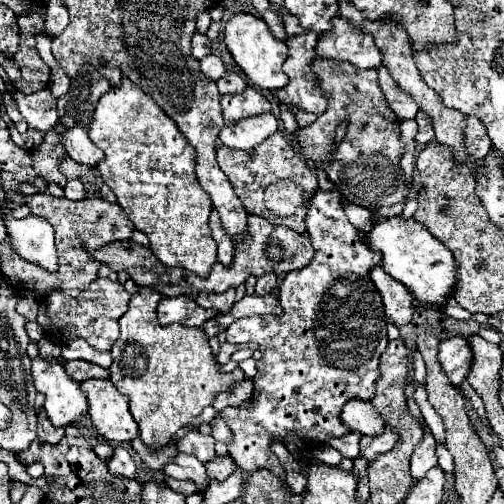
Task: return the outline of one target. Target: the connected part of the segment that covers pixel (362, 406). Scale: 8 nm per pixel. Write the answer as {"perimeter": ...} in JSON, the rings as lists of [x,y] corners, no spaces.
{"perimeter":[[[352,399],[344,405],[342,423],[350,431],[358,431],[362,435],[378,435],[384,431],[386,425],[380,413],[376,413],[374,405],[370,401],[360,401],[360,399]]]}

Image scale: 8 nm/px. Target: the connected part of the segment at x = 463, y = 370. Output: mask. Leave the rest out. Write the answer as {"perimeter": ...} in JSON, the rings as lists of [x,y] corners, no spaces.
{"perimeter":[[[452,337],[440,343],[438,359],[450,381],[458,387],[470,373],[474,353],[470,353],[470,343],[466,337]]]}

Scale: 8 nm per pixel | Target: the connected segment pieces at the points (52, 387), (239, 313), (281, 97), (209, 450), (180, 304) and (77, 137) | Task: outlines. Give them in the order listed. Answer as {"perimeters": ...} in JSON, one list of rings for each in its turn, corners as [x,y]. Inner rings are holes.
{"perimeters":[[[[36,357],[32,359],[32,381],[38,389],[38,393],[46,395],[44,401],[44,409],[48,413],[48,419],[52,421],[54,427],[66,427],[66,425],[76,425],[80,421],[82,415],[86,415],[88,411],[88,401],[84,397],[84,393],[80,391],[80,383],[72,381],[70,375],[66,373],[64,365],[58,361],[46,361],[44,357]]],[[[246,295],[244,299],[236,301],[230,309],[230,321],[238,321],[250,315],[282,315],[282,307],[276,295]]],[[[308,31],[306,35],[288,37],[288,59],[284,63],[284,71],[290,77],[290,83],[276,91],[276,99],[286,109],[300,109],[306,113],[322,115],[328,109],[328,99],[322,93],[318,79],[312,71],[312,61],[318,59],[314,53],[314,45],[318,43],[318,35]]],[[[188,431],[184,437],[180,437],[176,441],[176,447],[178,447],[178,451],[190,453],[190,455],[198,457],[202,463],[206,463],[212,457],[216,457],[214,443],[216,441],[212,439],[212,435],[202,435],[200,431]]],[[[180,295],[180,297],[164,297],[158,305],[158,321],[162,325],[182,323],[186,327],[202,327],[208,319],[216,317],[216,309],[202,309],[196,305],[194,299]]],[[[70,127],[64,135],[60,135],[60,141],[68,153],[70,159],[74,159],[76,163],[84,163],[88,167],[96,167],[104,153],[102,149],[98,149],[86,135],[86,131],[82,127]]]]}

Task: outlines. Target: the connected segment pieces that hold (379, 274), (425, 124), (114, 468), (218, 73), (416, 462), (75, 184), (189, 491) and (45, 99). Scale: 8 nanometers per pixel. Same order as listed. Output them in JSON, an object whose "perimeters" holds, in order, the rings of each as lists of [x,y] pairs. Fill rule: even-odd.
{"perimeters":[[[[374,267],[370,271],[370,277],[382,295],[386,315],[396,325],[408,325],[414,315],[414,297],[410,295],[410,291],[388,273],[384,273],[382,267]]],[[[422,111],[416,115],[416,123],[418,123],[416,143],[418,143],[418,147],[424,147],[426,143],[430,143],[434,139],[434,127],[430,125],[430,117],[426,117],[426,113],[422,113]]],[[[122,445],[114,447],[114,457],[108,461],[108,471],[118,477],[136,479],[136,465],[134,465],[130,453]]],[[[206,55],[204,59],[200,59],[200,69],[202,69],[202,73],[206,77],[210,77],[214,81],[220,79],[226,73],[224,63],[222,63],[222,59],[218,55]]],[[[424,431],[422,441],[412,451],[412,457],[410,457],[412,477],[414,479],[422,479],[436,465],[438,465],[438,457],[436,457],[436,441],[434,441],[434,435],[430,431]]],[[[68,181],[66,189],[64,189],[64,195],[70,197],[72,201],[74,201],[74,199],[76,199],[76,201],[84,199],[86,193],[84,193],[84,185],[82,185],[82,181]]],[[[168,479],[168,485],[170,485],[176,493],[182,493],[184,497],[198,493],[198,487],[194,485],[194,481],[176,481],[176,479]]],[[[40,89],[30,95],[24,95],[20,91],[12,91],[12,97],[28,123],[28,127],[38,129],[40,133],[46,133],[58,123],[56,113],[56,97],[50,93],[50,89]]]]}

